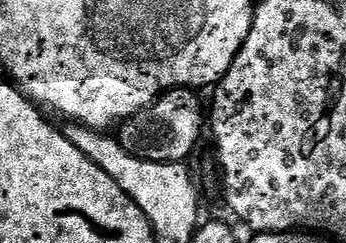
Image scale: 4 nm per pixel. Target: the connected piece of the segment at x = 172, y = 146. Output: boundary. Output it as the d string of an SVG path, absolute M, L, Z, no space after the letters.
M172 88L166 92L154 104L150 104L144 112L137 112L120 125L119 139L123 150L135 158L143 158L147 162L163 162L164 164L179 164L188 161L188 156L197 148L201 140L201 127L206 127L207 112L201 109L201 100L192 88Z

